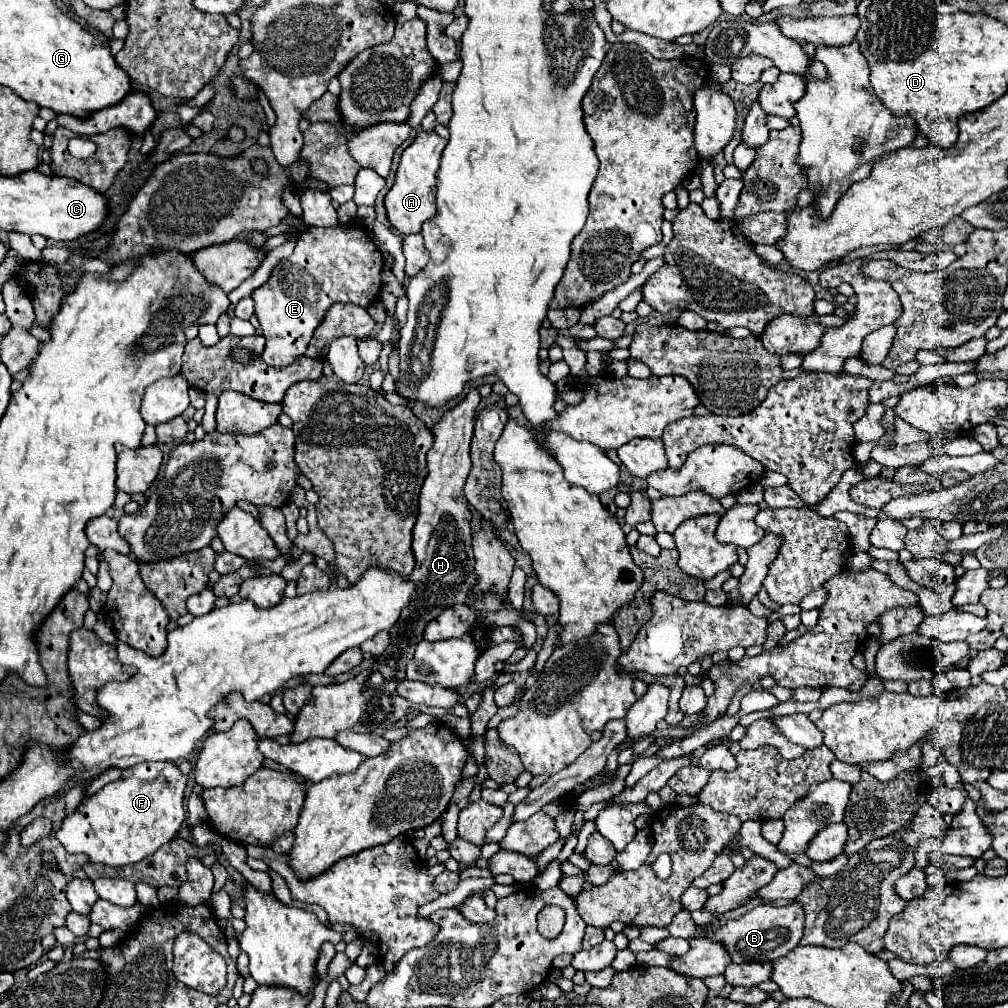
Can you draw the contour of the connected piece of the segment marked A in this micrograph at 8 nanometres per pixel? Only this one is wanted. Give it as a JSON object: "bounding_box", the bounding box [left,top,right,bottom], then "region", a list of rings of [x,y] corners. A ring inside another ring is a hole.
{"bounding_box":[384,131,446,235],"region":[[[418,131],[414,143],[406,147],[402,153],[402,159],[396,171],[396,181],[384,199],[388,219],[402,235],[418,233],[422,223],[436,215],[436,201],[434,201],[436,171],[440,167],[440,157],[444,147],[446,147],[446,139],[442,139],[436,131]]]}

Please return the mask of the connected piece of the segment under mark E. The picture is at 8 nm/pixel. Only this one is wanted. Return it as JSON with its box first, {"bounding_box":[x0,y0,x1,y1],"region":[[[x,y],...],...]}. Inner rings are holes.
{"bounding_box":[252,223,382,367],"region":[[[360,223],[300,231],[294,253],[280,261],[268,283],[252,293],[256,317],[266,337],[262,361],[282,367],[304,355],[314,329],[334,303],[354,303],[366,309],[382,289],[382,265],[382,253]]]}

